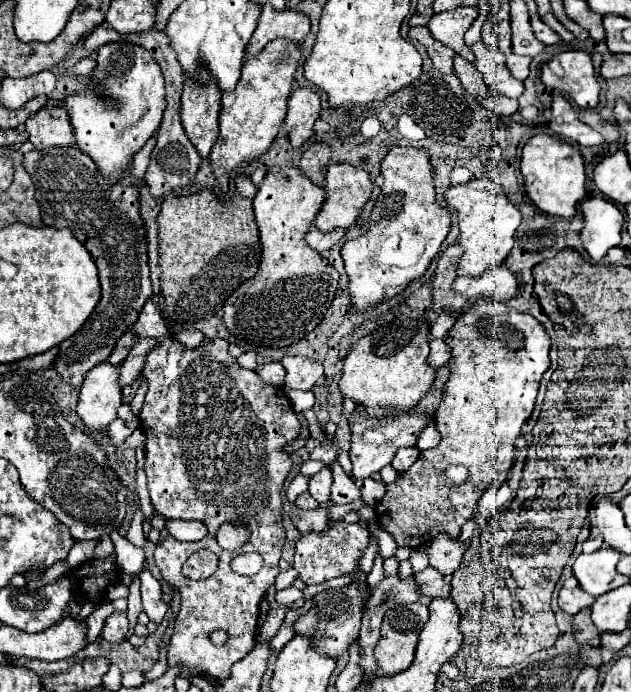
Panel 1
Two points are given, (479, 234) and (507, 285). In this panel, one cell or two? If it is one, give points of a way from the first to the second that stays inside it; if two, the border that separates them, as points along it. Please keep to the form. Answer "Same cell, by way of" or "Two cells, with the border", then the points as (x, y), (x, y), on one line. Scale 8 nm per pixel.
Two cells, with the border (458, 276), (478, 277), (479, 275), (482, 275), (491, 265), (504, 263)

